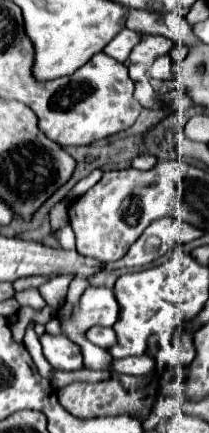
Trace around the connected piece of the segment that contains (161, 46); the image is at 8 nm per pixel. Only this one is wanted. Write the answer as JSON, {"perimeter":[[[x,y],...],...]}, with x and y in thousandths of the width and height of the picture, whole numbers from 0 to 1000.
{"perimeter":[[[679,81],[670,99],[622,118],[622,141],[632,145],[718,145],[737,132],[813,122],[823,113],[823,95],[756,85],[756,81]]]}

